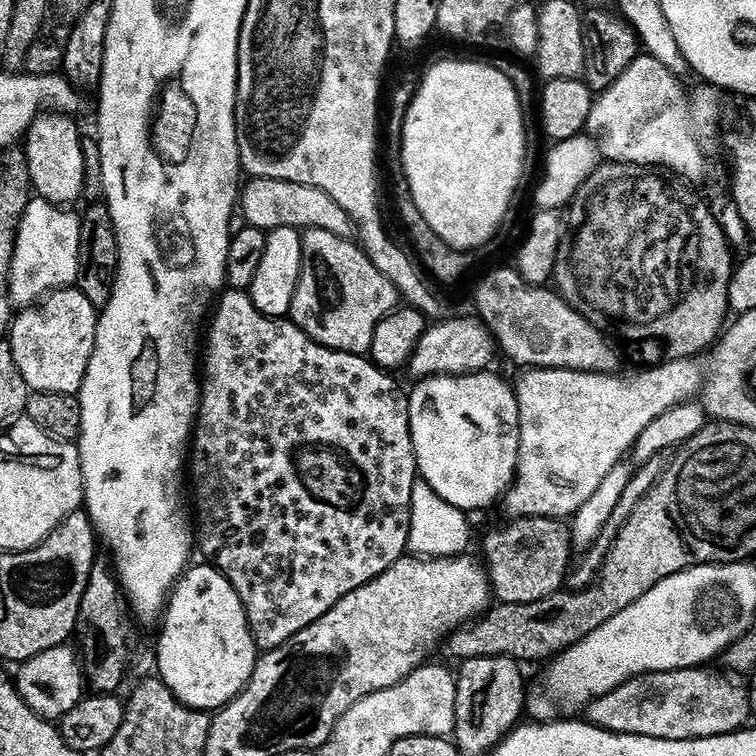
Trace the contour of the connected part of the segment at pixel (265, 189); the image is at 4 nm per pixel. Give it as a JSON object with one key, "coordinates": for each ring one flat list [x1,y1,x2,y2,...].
{"coordinates":[[265,176,252,178,243,185,238,197,239,215,244,215,243,223,249,228,260,228,264,232,270,233,279,228,295,228,297,230,307,230,317,228,326,230,330,234,340,236,344,240,352,240,354,229,352,219,322,190,314,186,302,186,294,182,282,182,281,180,271,180]]}

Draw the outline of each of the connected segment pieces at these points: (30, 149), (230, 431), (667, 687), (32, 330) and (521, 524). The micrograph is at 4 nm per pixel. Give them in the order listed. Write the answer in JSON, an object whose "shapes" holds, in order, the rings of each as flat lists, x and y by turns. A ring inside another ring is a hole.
{"shapes":[[[40,114,36,121,28,127,24,144,24,156,28,159,26,175,34,189,35,195,52,204,72,206,72,203,84,192,84,171,88,164,84,161,84,144,80,141,80,128,68,114]],[[225,291,219,297,211,324,212,329,206,332,208,357,202,360,200,415,196,417,194,439,190,445,190,484,196,487,196,508,200,511,198,548,204,551,208,559,205,561,232,583,238,598,244,603,257,649,272,652,321,620,336,603,346,598,346,594,366,586,390,570,390,566,403,560,408,552,412,495,418,479,408,396,396,385,396,376,377,367,371,359,324,348,311,340,304,329,292,323,291,319,262,315,247,291]],[[703,667,677,668,674,672,647,672,644,676,635,676,601,700,592,701,586,709,587,719,597,728,617,732,619,736,645,736,659,740,705,740,741,731,749,723,748,715,754,708,753,701,748,698,748,688,735,684,731,675,718,676,704,671,708,670]],[[61,288,59,292,53,292,44,297,35,306,28,306,24,312,15,317,10,325,10,343,14,362,18,362,18,370,22,378,32,392,49,392,50,394,66,394,79,397,82,390,82,382,86,378,86,370,90,366,90,358,94,354,96,335,98,334,98,322,100,317,98,310,82,294,80,289]],[[525,516,511,523,505,532,492,532,484,540,483,559,495,599,501,604,525,604,550,598,565,587,570,575,574,558,571,527,550,516]]]}

